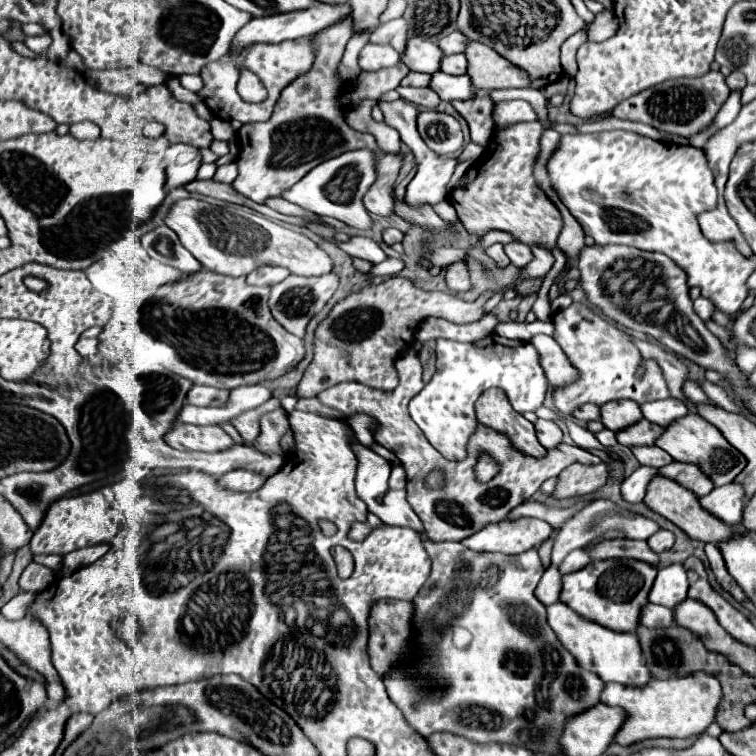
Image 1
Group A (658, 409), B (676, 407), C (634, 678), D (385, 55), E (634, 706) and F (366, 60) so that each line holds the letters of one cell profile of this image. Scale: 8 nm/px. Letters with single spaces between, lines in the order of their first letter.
A B
C
D F
E

